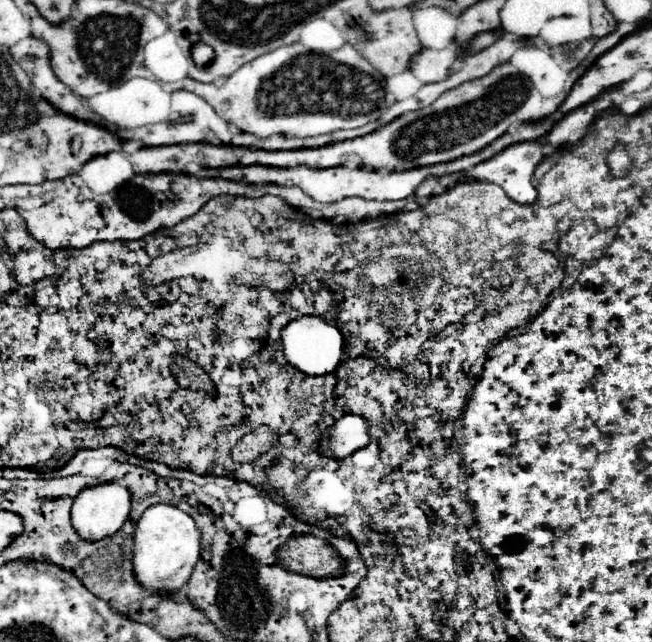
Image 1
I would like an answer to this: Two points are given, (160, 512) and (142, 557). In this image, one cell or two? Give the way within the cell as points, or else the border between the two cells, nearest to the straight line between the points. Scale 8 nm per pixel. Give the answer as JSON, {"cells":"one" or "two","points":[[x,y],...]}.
{"cells":"one","points":[[147,535]]}

